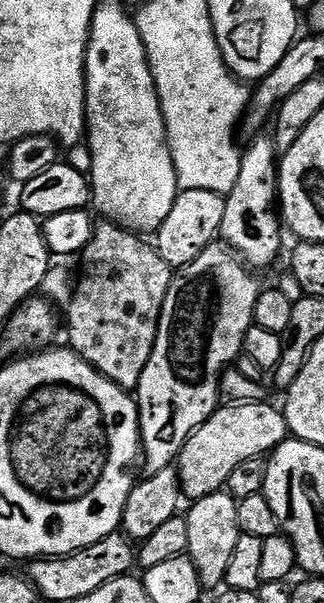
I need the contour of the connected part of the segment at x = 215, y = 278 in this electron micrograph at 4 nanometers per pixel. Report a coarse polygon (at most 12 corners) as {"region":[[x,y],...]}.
{"region":[[216,243],[172,276],[137,390],[148,474],[220,408],[261,284]]}

